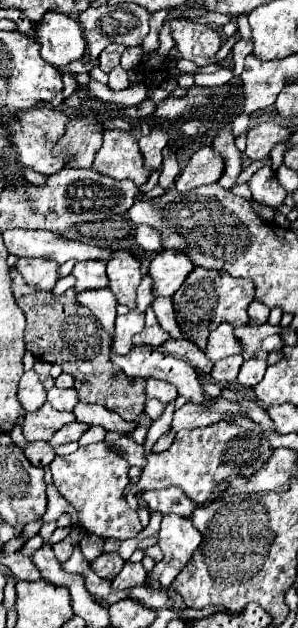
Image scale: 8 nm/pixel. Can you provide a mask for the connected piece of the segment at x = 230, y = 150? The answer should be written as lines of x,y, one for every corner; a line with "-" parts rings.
225,125
219,129
217,137
213,139
213,151
223,157
225,161
225,171
221,175
221,179
217,181
217,185
221,185
223,189
231,189
241,173
241,151
235,147
235,139
231,135
231,127

